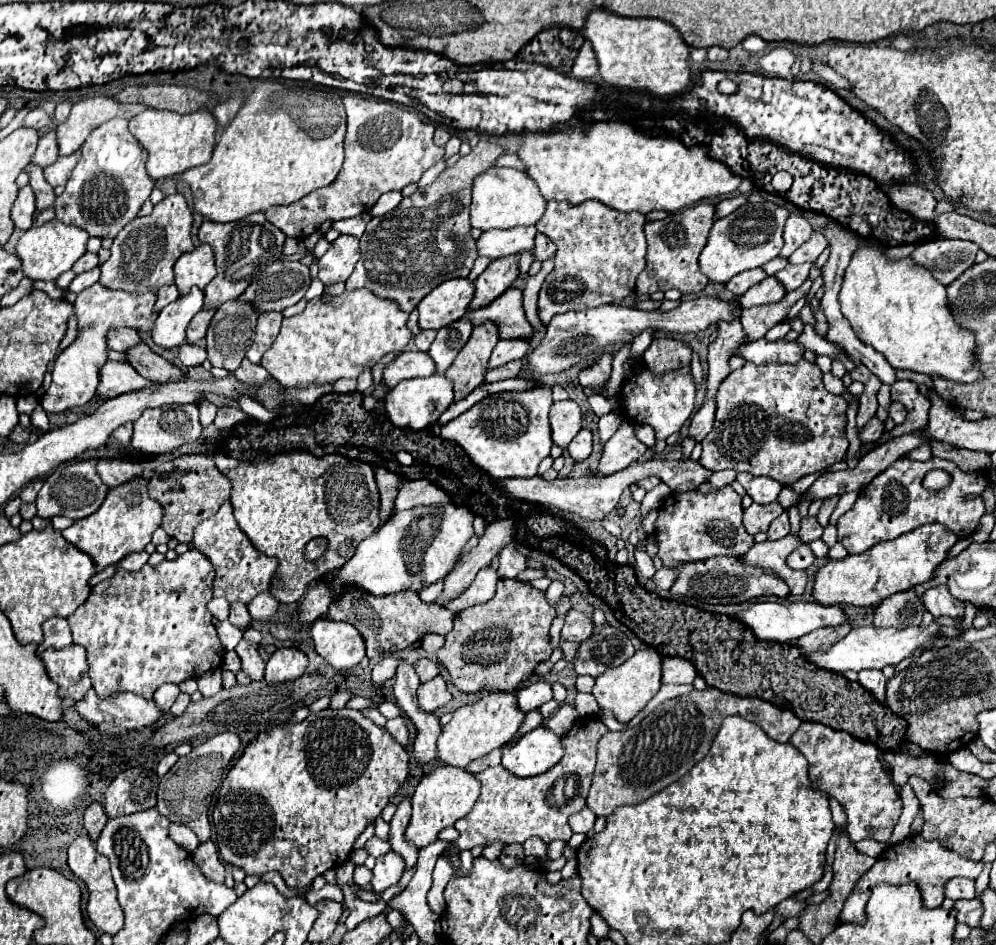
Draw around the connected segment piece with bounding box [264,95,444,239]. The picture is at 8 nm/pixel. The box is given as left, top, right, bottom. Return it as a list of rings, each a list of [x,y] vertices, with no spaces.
[[[346,95],[344,107],[348,115],[344,139],[346,159],[332,185],[316,189],[296,203],[274,205],[264,211],[268,221],[282,229],[286,237],[306,239],[326,219],[338,221],[370,211],[382,193],[400,191],[408,183],[418,181],[420,175],[444,155],[444,149],[436,147],[432,141],[436,125],[424,123],[420,113],[404,105],[362,95]]]

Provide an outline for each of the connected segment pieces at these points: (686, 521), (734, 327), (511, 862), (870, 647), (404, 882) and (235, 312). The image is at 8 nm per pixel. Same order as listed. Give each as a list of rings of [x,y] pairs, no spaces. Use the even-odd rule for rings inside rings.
[[[732,487],[718,489],[716,493],[700,493],[698,489],[672,493],[658,509],[654,535],[660,545],[658,557],[666,567],[718,555],[742,557],[754,545],[754,537],[742,525],[742,497]]]
[[[740,317],[732,321],[718,321],[718,337],[708,347],[708,395],[714,397],[718,391],[720,381],[730,373],[728,359],[730,355],[744,343],[744,329],[740,325]]]
[[[506,845],[506,847],[502,849],[498,861],[500,861],[506,869],[514,869],[514,867],[522,865],[522,861],[524,861],[522,845]]]
[[[932,623],[924,629],[920,627],[908,627],[908,629],[878,629],[878,627],[860,627],[860,629],[852,629],[844,639],[840,639],[836,645],[830,645],[828,651],[824,649],[818,649],[818,651],[812,651],[812,653],[804,653],[808,655],[808,661],[812,661],[814,665],[818,665],[820,669],[828,669],[828,671],[834,671],[834,673],[844,673],[848,669],[854,669],[854,671],[862,671],[862,669],[882,669],[886,665],[898,665],[902,659],[906,659],[908,655],[912,655],[914,649],[918,649],[920,645],[930,645],[936,637],[938,637],[938,625]]]
[[[410,867],[410,869],[406,869],[406,873],[403,873],[400,881],[396,885],[388,888],[386,891],[384,891],[381,894],[394,894],[393,895],[394,897],[399,893],[401,893],[407,887],[408,883],[412,879],[412,875],[414,875],[414,871],[416,871],[414,867]]]
[[[232,299],[232,301],[226,301],[224,305],[220,305],[220,309],[214,313],[214,317],[208,325],[208,331],[206,331],[206,351],[208,351],[208,359],[214,367],[224,367],[230,373],[234,373],[238,369],[248,347],[252,345],[258,315],[260,313],[256,311],[256,307],[250,301]]]

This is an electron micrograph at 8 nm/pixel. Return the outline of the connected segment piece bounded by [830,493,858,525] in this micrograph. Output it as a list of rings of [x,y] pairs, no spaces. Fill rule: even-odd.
[[[844,493],[844,495],[840,495],[840,501],[838,501],[838,505],[836,505],[836,509],[834,509],[832,517],[830,517],[830,523],[832,523],[832,525],[836,525],[838,517],[840,517],[842,513],[846,513],[846,511],[854,505],[856,497],[858,497],[858,493]]]

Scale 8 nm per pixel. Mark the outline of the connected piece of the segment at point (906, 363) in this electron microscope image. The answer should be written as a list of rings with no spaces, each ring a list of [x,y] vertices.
[[[864,243],[860,249],[854,251],[852,261],[846,269],[844,283],[838,295],[842,305],[844,317],[850,321],[854,333],[866,345],[872,345],[878,353],[886,357],[886,361],[894,369],[912,369],[918,373],[940,375],[944,379],[968,383],[980,379],[980,371],[976,367],[976,353],[974,353],[974,337],[966,329],[960,329],[946,305],[946,287],[940,285],[928,269],[916,265],[912,257],[906,259],[888,259],[886,249],[882,243]]]

